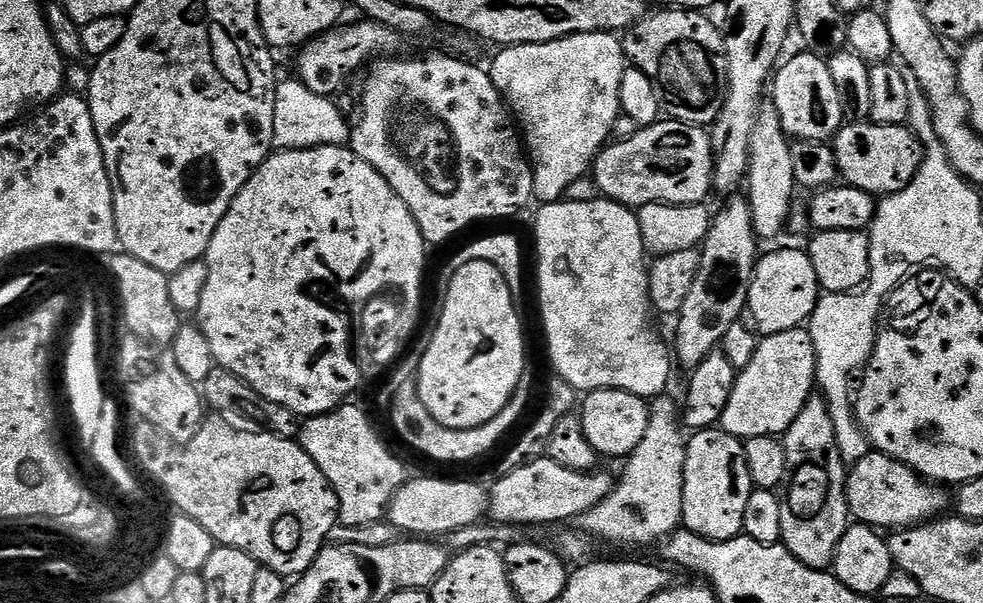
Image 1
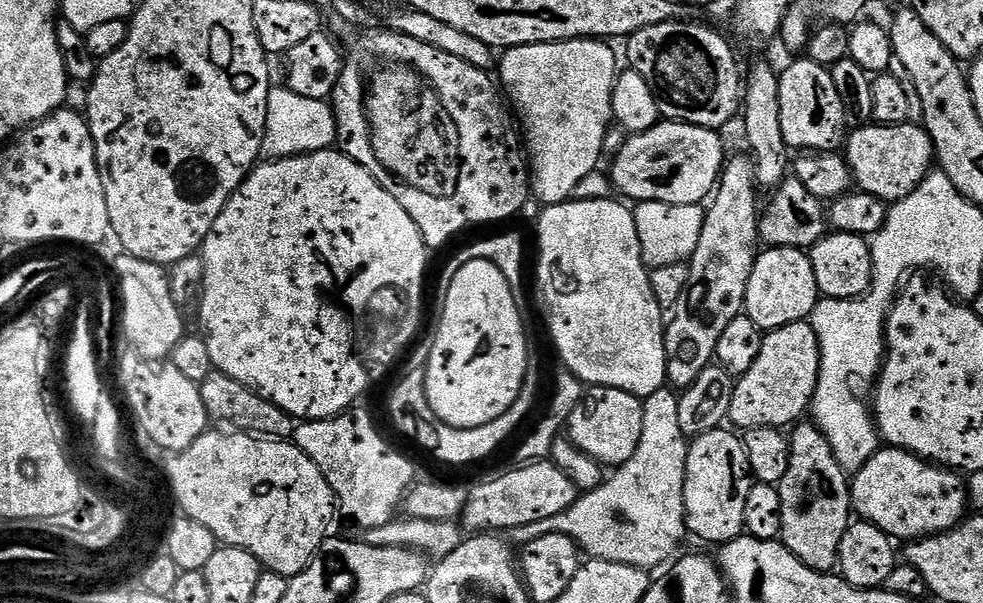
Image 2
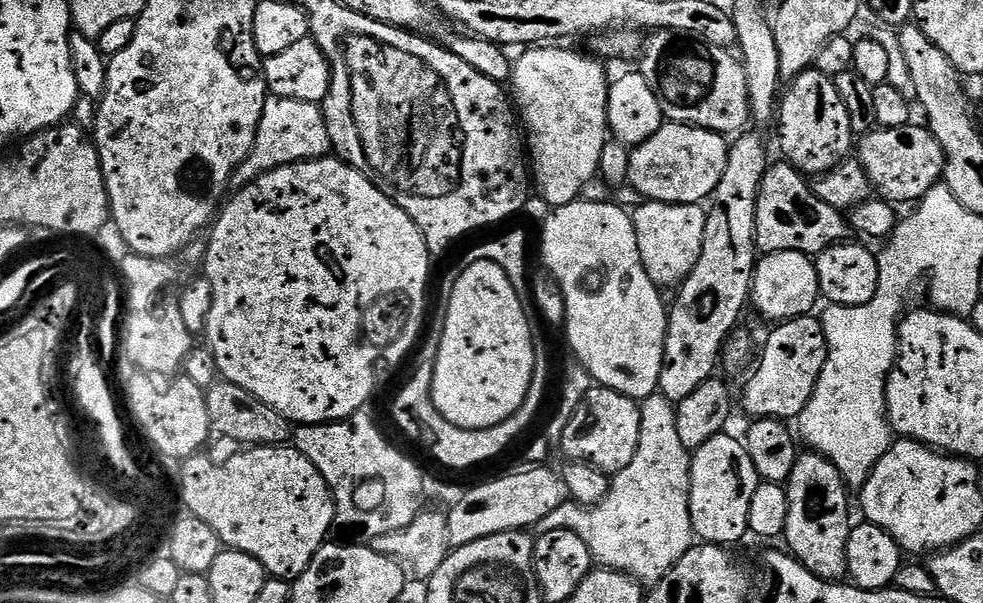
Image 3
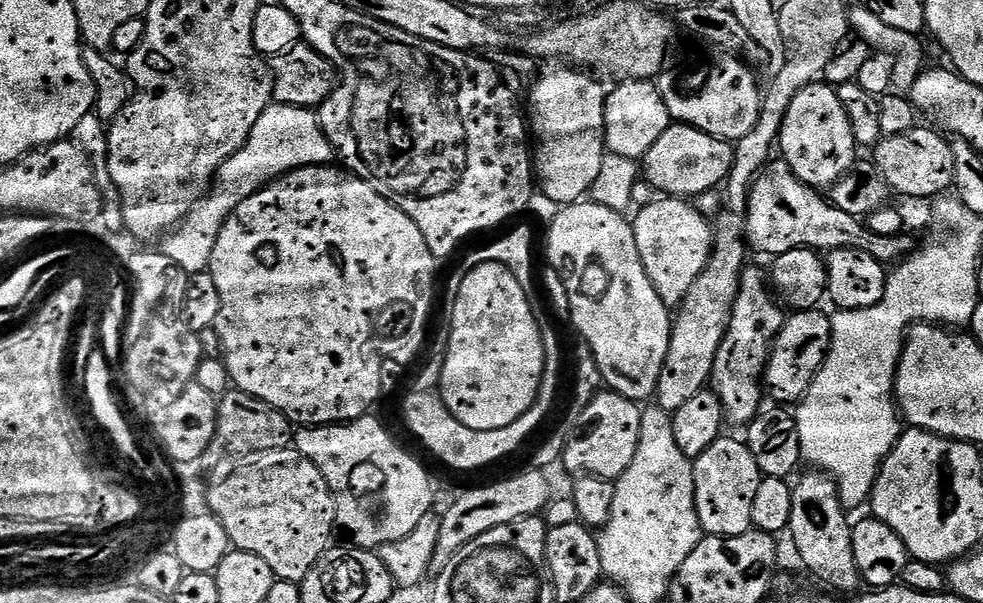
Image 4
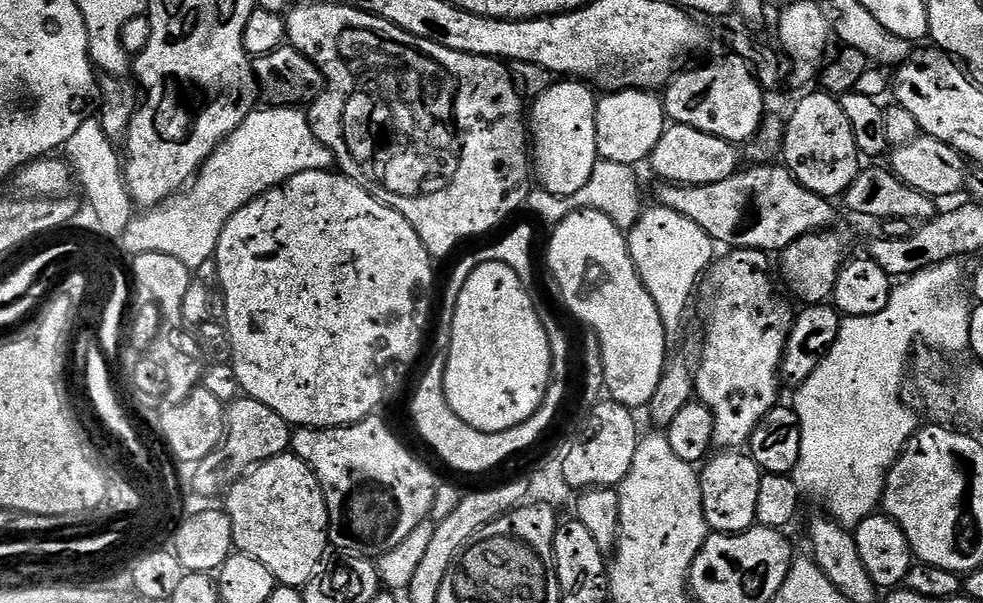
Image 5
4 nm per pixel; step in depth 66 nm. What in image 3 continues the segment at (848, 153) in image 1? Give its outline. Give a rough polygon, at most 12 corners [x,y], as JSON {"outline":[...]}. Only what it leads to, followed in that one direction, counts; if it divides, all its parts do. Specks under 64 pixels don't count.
{"outline":[[909,122],[861,135],[868,183],[893,205],[944,178],[945,154]]}

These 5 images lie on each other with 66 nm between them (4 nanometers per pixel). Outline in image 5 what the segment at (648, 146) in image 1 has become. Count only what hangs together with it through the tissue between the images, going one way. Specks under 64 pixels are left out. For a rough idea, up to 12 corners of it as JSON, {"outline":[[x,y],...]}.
{"outline":[[665,127],[650,165],[669,184],[736,175],[737,145]]}

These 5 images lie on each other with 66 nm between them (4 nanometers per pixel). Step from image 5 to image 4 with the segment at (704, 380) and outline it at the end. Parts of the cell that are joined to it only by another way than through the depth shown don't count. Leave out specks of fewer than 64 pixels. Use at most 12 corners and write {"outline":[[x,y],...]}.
{"outline":[[766,276],[740,292],[711,391],[741,426],[762,410],[762,381],[786,312]]}

